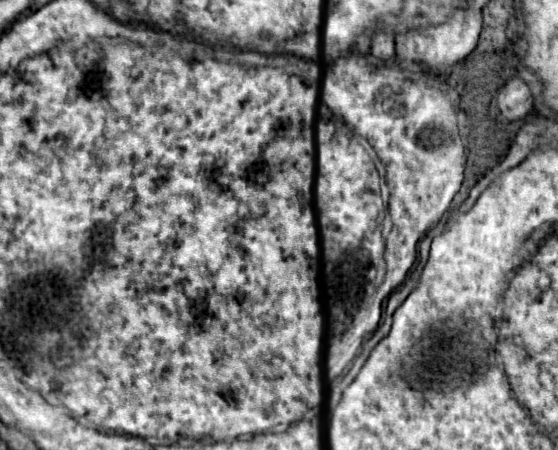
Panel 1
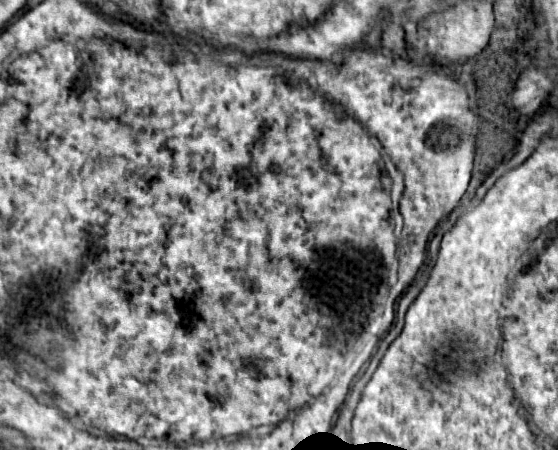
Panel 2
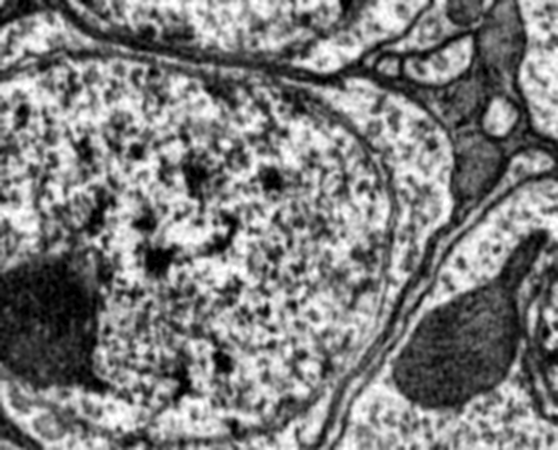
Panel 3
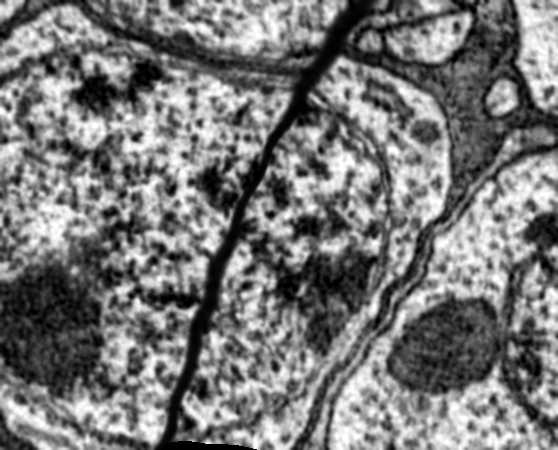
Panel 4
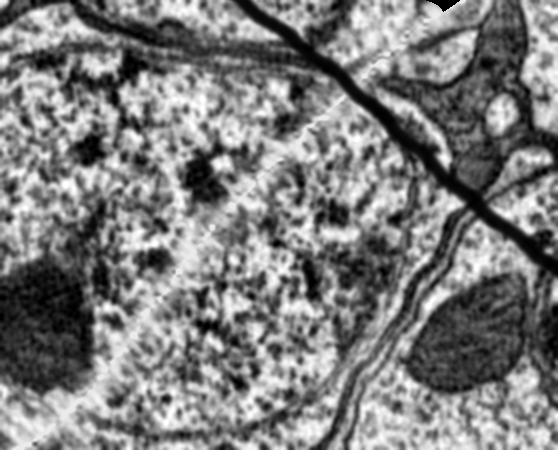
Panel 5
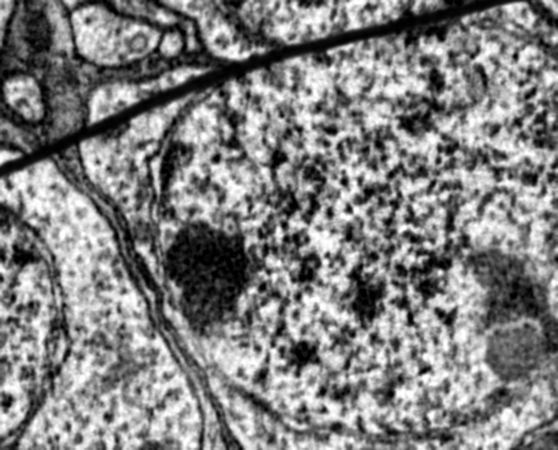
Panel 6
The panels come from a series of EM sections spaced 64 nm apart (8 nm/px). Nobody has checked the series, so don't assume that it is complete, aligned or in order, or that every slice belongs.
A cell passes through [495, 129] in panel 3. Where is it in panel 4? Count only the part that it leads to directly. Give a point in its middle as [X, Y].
[504, 97]

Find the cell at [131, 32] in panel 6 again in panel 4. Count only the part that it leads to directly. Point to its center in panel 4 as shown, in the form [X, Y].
[434, 41]

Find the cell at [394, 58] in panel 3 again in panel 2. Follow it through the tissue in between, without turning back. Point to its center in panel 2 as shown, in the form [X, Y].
[393, 38]

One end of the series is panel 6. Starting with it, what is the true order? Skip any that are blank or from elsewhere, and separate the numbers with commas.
6, 2, 1, 4, 5, 3

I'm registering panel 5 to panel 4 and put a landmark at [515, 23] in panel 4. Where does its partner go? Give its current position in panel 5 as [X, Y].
[527, 31]

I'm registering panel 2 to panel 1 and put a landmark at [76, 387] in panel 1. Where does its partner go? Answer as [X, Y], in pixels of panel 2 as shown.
[67, 388]

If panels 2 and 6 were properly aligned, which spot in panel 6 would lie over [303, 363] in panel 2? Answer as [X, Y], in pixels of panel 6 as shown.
[251, 355]

